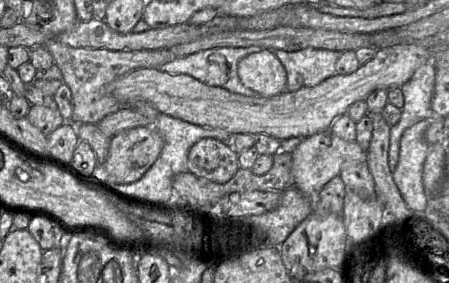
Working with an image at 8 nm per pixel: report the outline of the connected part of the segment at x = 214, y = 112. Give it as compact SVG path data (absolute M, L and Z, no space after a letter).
M407 43L378 49L376 55L355 72L347 75L334 74L318 85L310 88L301 88L297 91L287 91L273 97L250 97L230 92L221 87L208 86L195 78L185 74L169 74L159 68L141 68L133 70L107 85L107 92L113 95L121 104L126 105L131 100L144 100L151 103L159 113L175 117L200 126L221 128L230 134L237 133L260 134L264 133L280 141L292 137L306 138L328 130L333 122L347 110L354 102L366 97L377 89L401 87L426 63L431 51L423 46Z

